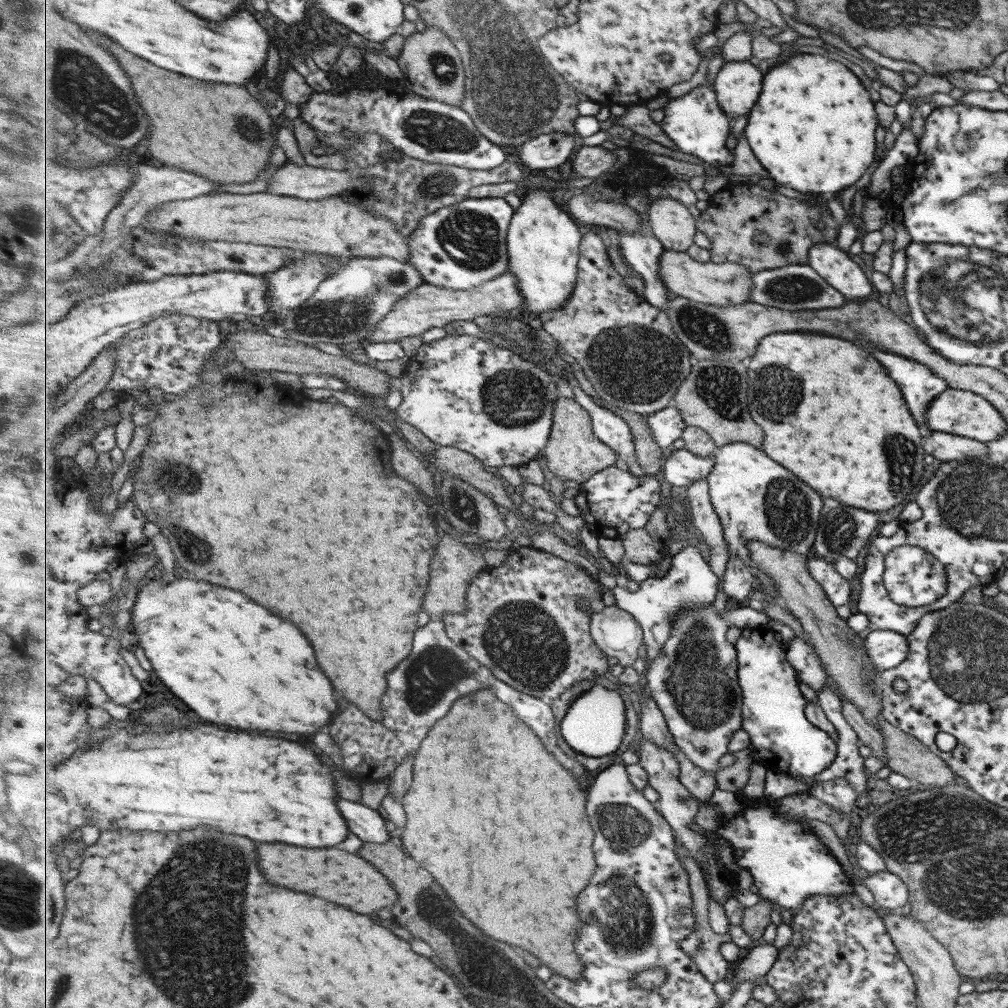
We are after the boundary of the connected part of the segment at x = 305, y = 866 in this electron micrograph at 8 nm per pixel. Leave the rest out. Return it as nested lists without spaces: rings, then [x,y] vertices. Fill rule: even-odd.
[[[262,844],[258,854],[262,872],[274,884],[322,896],[326,900],[350,906],[360,914],[374,914],[380,908],[400,902],[400,892],[396,890],[392,880],[359,854],[356,856],[338,848],[302,848],[292,844]]]

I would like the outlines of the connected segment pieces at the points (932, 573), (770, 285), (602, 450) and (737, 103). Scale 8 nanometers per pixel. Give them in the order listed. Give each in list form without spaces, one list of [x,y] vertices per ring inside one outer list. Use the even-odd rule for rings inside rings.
[[[910,548],[893,550],[885,557],[884,565],[883,586],[888,597],[899,606],[927,606],[946,593],[948,577],[944,566],[928,552]]]
[[[804,264],[757,272],[756,287],[752,288],[752,302],[798,312],[798,310],[838,308],[849,301],[842,292],[830,286],[809,264]]]
[[[562,396],[556,402],[556,408],[555,428],[545,450],[550,471],[561,479],[576,480],[583,485],[598,472],[621,463],[618,451],[596,435],[593,416],[583,404],[575,399]]]
[[[750,61],[727,62],[718,73],[714,90],[732,120],[750,114],[764,91],[767,74],[757,65]]]

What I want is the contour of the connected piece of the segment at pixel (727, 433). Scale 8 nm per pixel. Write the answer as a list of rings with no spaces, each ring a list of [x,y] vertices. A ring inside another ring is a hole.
[[[722,359],[700,360],[693,368],[691,376],[681,386],[680,392],[674,397],[673,404],[682,410],[688,427],[704,428],[706,432],[712,435],[719,448],[737,442],[750,443],[764,448],[766,432],[760,424],[756,424],[751,406],[748,404],[748,394],[750,394],[748,370],[750,370],[750,364],[748,364],[748,360],[744,362],[735,361],[736,364],[732,370],[730,362]],[[732,376],[734,376],[734,384],[732,384]]]

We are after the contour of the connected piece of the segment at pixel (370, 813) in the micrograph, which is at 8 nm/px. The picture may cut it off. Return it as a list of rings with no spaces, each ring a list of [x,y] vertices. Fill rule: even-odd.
[[[340,798],[340,810],[344,812],[352,832],[364,842],[388,843],[391,840],[388,819],[382,810],[374,810],[358,802]]]

